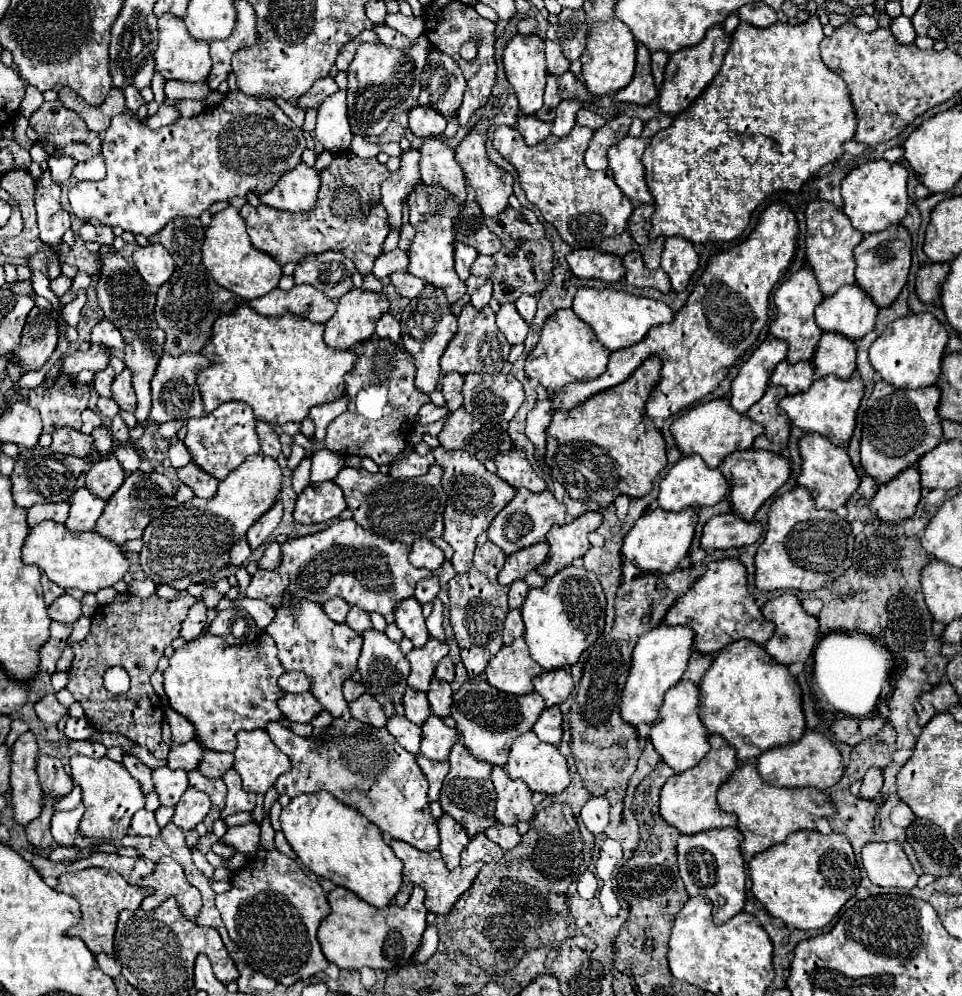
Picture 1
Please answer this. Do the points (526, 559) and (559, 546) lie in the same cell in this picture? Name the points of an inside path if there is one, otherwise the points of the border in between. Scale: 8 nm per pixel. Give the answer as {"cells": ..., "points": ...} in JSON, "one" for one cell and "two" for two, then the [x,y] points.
{"cells":"two","points":[[536,570],[537,566],[540,566],[541,562],[544,562],[546,560],[546,557],[549,553],[549,545],[548,542],[545,540]]}

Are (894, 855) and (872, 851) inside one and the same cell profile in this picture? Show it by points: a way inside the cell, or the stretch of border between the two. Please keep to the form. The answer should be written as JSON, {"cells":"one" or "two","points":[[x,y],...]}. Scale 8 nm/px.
{"cells":"one","points":[[883,854]]}

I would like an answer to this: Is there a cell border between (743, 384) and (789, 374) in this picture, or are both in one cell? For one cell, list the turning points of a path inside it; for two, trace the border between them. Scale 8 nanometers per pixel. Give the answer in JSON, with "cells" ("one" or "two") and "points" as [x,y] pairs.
{"cells":"two","points":[[769,384],[770,377],[772,376],[772,373],[774,372],[776,365],[779,365],[783,360],[786,360]]}

